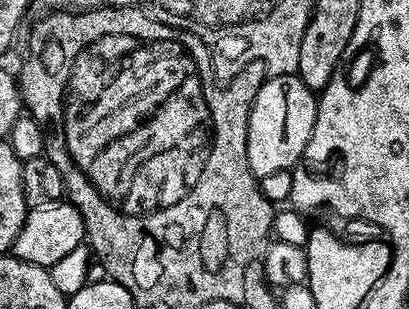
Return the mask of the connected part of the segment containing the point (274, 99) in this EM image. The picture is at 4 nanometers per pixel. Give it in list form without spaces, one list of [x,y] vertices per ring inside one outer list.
[[[296,75],[270,76],[261,86],[249,112],[247,131],[247,159],[256,177],[271,175],[271,171],[292,170],[311,139],[317,118],[317,102],[314,90],[308,89]]]

